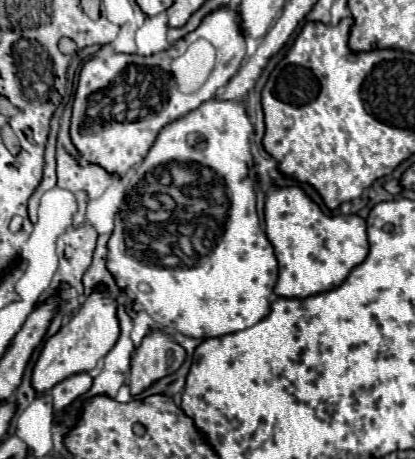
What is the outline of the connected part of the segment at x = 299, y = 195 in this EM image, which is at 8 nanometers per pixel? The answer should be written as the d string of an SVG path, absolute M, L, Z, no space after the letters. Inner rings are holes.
M269 186L265 234L279 262L275 294L285 298L307 298L337 288L351 268L365 260L369 250L366 219L357 214L327 216L299 186Z

